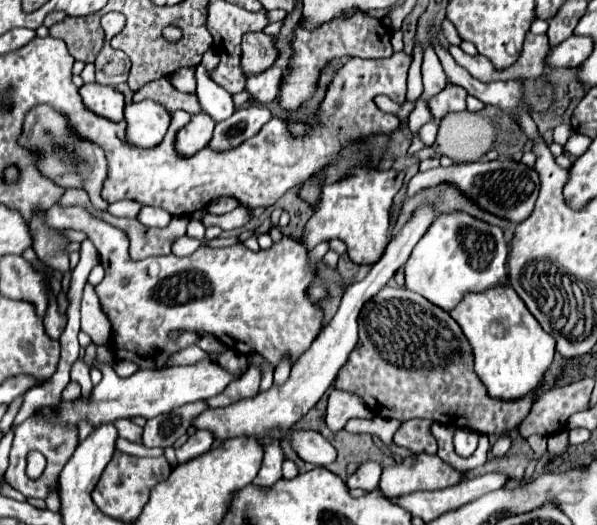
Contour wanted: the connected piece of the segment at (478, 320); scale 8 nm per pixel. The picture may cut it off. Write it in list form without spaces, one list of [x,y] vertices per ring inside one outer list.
[[[510,285],[508,289],[490,289],[488,293],[468,295],[450,315],[462,327],[472,345],[474,371],[484,383],[488,397],[514,401],[542,383],[554,359],[556,341],[540,327],[536,317],[526,309],[524,301]]]

